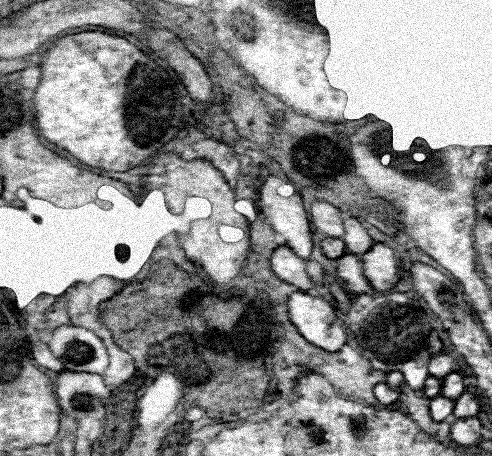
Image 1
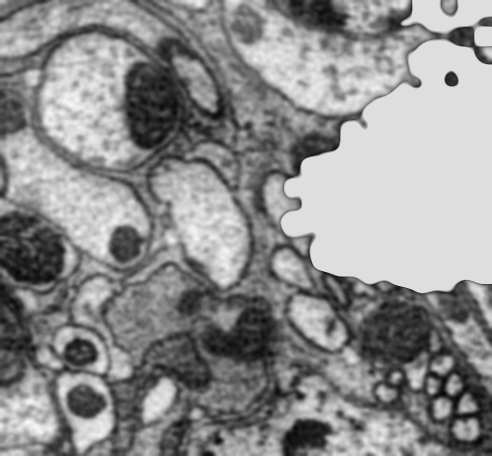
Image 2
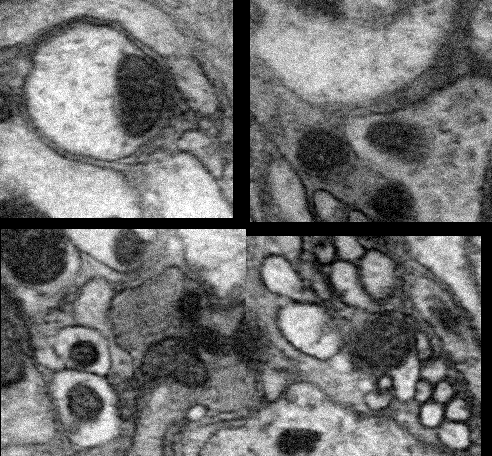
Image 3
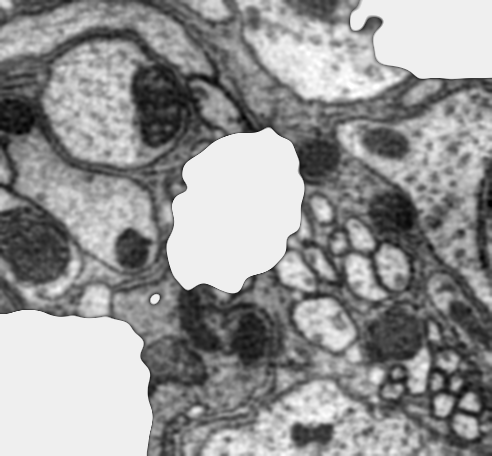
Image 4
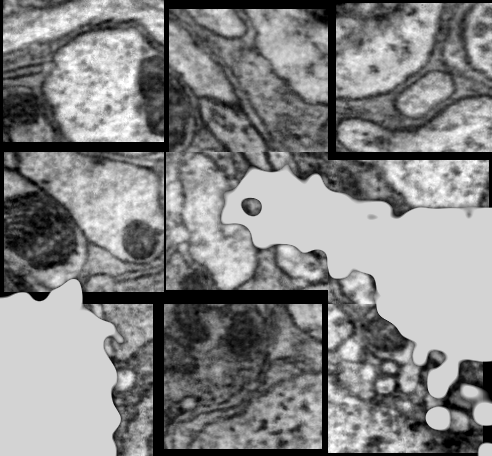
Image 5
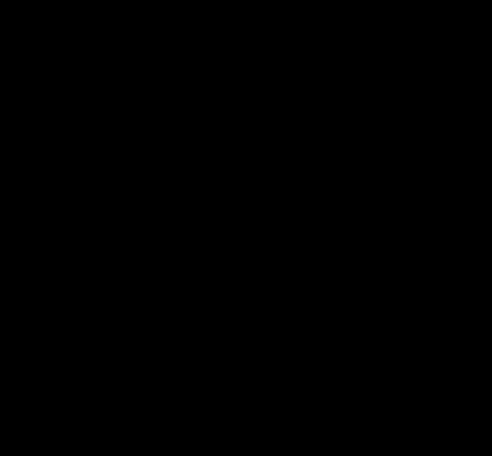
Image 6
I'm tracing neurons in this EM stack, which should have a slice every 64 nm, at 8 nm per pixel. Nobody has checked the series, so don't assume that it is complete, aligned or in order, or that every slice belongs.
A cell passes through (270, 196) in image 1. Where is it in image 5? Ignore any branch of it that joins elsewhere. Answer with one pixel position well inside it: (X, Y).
(279, 155)

